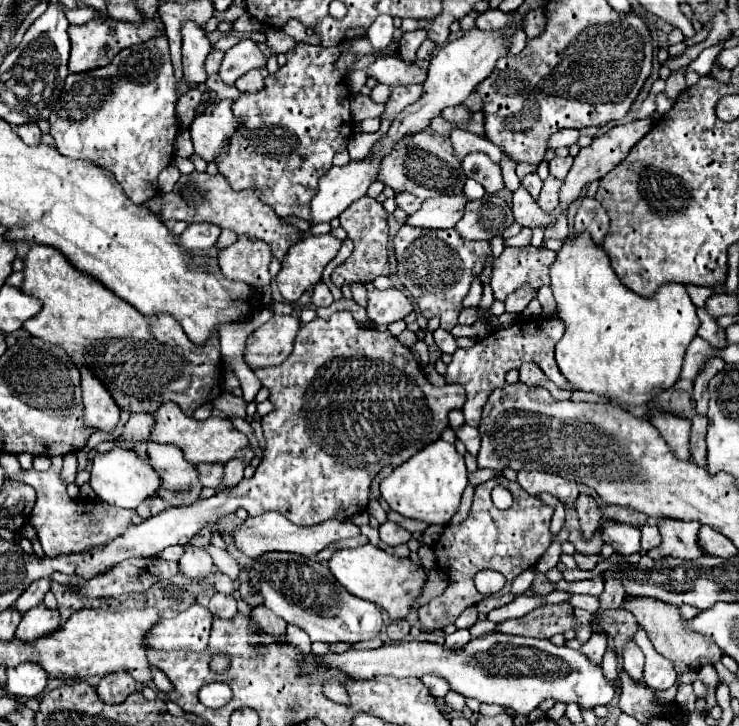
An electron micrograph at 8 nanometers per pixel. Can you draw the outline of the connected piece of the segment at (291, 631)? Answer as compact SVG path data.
M288 625L286 643L296 647L300 653L310 653L310 639L308 639L308 635L302 629L294 627L294 625Z

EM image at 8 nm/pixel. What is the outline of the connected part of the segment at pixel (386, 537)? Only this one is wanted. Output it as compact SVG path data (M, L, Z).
M386 521L384 525L380 525L380 539L386 543L386 545L402 545L402 543L408 543L408 539L410 539L412 535L406 531L406 529L402 529L400 525L396 525L396 523L390 523L390 521Z

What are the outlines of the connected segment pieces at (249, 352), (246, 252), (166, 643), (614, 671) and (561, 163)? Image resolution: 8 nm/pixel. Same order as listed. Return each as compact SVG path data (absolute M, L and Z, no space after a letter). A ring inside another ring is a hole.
M272 315L270 321L266 321L262 327L258 327L246 341L246 351L244 359L250 367L272 367L282 363L294 345L296 333L300 329L300 319L296 315Z
M240 237L234 245L226 247L218 255L218 263L222 275L226 279L250 283L254 289L268 287L272 277L268 273L268 265L272 261L272 253L266 243L260 239Z
M194 603L172 619L160 619L146 635L146 645L166 651L202 651L206 649L212 621L214 615L200 603Z
M610 645L606 649L604 659L602 659L602 669L604 669L604 675L608 679L616 679L618 675L618 669L620 669L620 653L615 652L615 648Z
M570 155L568 157L554 157L550 161L550 175L556 177L556 179L564 179L570 167L572 167L572 157Z

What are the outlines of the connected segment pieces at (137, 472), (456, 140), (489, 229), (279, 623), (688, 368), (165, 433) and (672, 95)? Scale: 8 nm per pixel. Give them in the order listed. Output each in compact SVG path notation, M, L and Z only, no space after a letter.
M118 449L118 451L108 451L106 455L94 457L94 467L90 473L90 487L94 489L96 497L104 503L124 507L124 509L136 509L142 499L146 499L160 487L160 477L150 467L148 459L138 459L134 451Z
M458 128L452 129L450 133L450 141L452 141L452 147L454 147L454 153L458 153L458 157L462 159L468 151L482 151L484 155L488 155L494 163L500 163L502 159L502 151L490 143L488 139L484 137L478 137L474 133L468 133L468 131L460 131Z
M486 193L482 199L468 201L464 207L462 219L456 223L456 231L462 239L494 239L502 235L508 225L514 223L514 213L510 205L492 193Z
M262 605L260 607L254 607L250 617L272 639L284 639L286 623L278 615L274 615L268 607L262 607Z
M694 337L694 341L688 345L686 357L684 357L684 367L680 377L682 379L694 379L696 371L702 367L702 363L714 353L714 347L710 347L710 343L706 343L702 337Z
M166 403L166 407L160 407L154 413L154 419L156 419L156 425L150 435L150 441L170 443L170 445L180 447L186 461L192 465L200 465L200 463L222 463L224 465L248 445L248 437L242 431L238 431L232 425L232 421L226 417L208 417L206 421L198 421L194 417L182 415L180 407L174 407L174 403Z
M676 71L674 75L670 75L666 79L666 89L664 89L664 95L668 99L676 99L682 91L686 89L686 83L684 83L684 73L682 71Z

